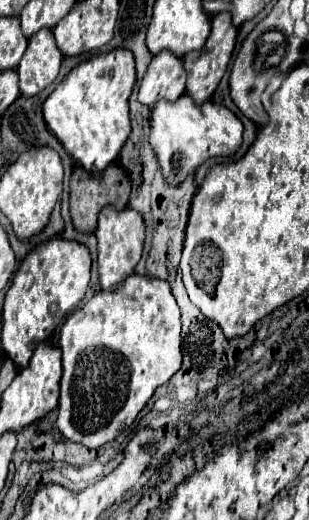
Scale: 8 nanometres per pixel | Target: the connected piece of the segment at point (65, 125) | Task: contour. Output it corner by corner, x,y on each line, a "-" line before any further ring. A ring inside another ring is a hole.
111,50
107,54
95,56
91,60
81,62
77,68
69,72
69,76
51,92
51,96
43,102
43,114
49,130
59,138
67,154
85,168
89,174
101,174
121,152
125,140
131,134
129,124
129,96
135,86
135,62
129,50

